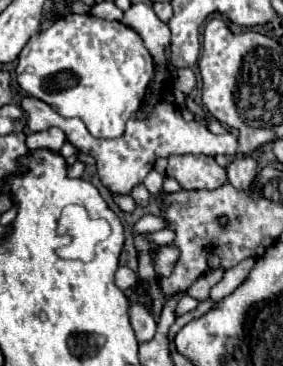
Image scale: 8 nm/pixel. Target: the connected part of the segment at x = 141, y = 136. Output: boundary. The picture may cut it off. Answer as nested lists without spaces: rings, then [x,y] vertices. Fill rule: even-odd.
[[[23,98],[21,102],[23,110],[27,112],[27,126],[31,132],[41,132],[51,126],[61,128],[67,134],[67,140],[85,154],[91,154],[97,160],[97,174],[101,182],[113,192],[113,194],[131,194],[135,186],[143,182],[143,178],[153,168],[153,162],[161,156],[169,154],[209,154],[209,156],[235,156],[237,150],[237,138],[233,132],[227,134],[213,134],[207,126],[197,122],[187,122],[179,108],[169,102],[159,102],[151,114],[143,118],[131,118],[127,122],[125,134],[119,138],[95,138],[89,134],[85,124],[79,118],[63,118],[59,116],[51,106],[47,106],[43,100],[37,98]]]

